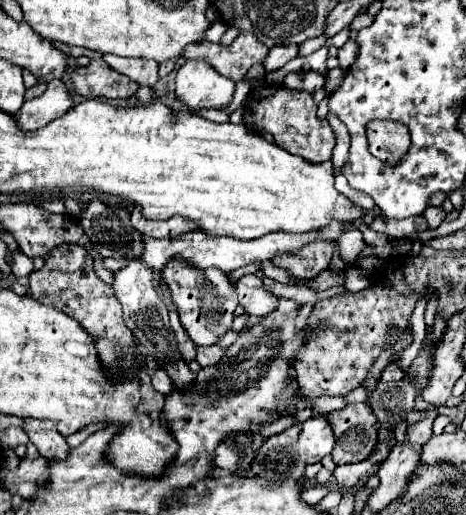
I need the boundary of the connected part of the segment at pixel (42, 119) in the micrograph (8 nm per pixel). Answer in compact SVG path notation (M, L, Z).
M51 81L51 85L47 85L47 91L41 97L23 103L23 107L19 109L17 121L23 129L35 131L45 127L53 119L61 117L63 113L67 113L67 109L71 107L73 107L73 97L67 91L65 83Z

